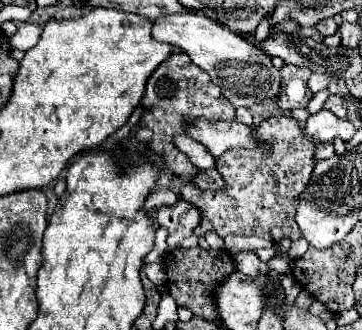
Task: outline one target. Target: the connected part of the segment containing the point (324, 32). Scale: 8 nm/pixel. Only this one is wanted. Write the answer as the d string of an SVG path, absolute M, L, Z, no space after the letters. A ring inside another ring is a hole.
M327 18L327 20L321 20L321 22L317 22L315 24L315 28L317 28L317 32L325 38L325 36L331 36L331 34L335 34L337 32L337 24L335 24L335 20L333 18Z

